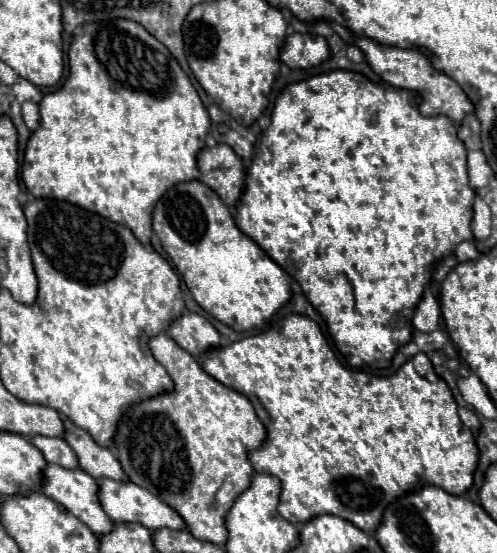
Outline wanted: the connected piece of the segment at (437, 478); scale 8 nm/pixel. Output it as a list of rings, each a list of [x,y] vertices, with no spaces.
[[[289,314],[289,316],[283,316],[283,318],[275,320],[267,330],[263,330],[259,334],[253,334],[253,336],[247,336],[243,340],[231,342],[227,346],[213,346],[213,348],[209,348],[207,352],[203,352],[197,358],[197,362],[199,362],[199,366],[209,376],[213,376],[217,382],[225,384],[227,388],[237,390],[239,394],[245,394],[251,400],[251,404],[255,406],[257,418],[263,422],[263,426],[267,430],[267,438],[265,438],[265,442],[259,448],[249,450],[247,456],[249,456],[249,462],[253,464],[255,472],[271,474],[271,476],[277,476],[281,480],[281,496],[279,496],[277,512],[285,520],[289,520],[291,524],[295,524],[295,526],[299,526],[299,524],[303,524],[309,518],[319,516],[319,514],[335,514],[335,516],[341,516],[343,520],[349,520],[351,524],[355,524],[357,528],[361,528],[365,532],[373,532],[379,526],[379,522],[381,522],[381,516],[383,516],[385,506],[391,500],[395,500],[397,496],[401,496],[401,494],[413,490],[415,486],[419,486],[417,482],[439,486],[439,488],[443,488],[449,494],[463,494],[471,486],[471,482],[473,482],[473,470],[475,470],[477,460],[479,460],[473,432],[461,424],[459,414],[457,414],[457,404],[453,400],[451,390],[435,374],[435,370],[433,370],[433,366],[431,366],[431,362],[429,362],[429,358],[425,354],[413,356],[411,360],[407,360],[391,376],[377,376],[375,372],[361,370],[361,368],[347,370],[345,366],[341,366],[337,362],[337,358],[335,358],[331,346],[327,344],[327,340],[325,340],[325,336],[323,336],[323,332],[321,332],[321,328],[319,328],[317,322],[313,322],[311,318],[307,318],[303,314]]]

